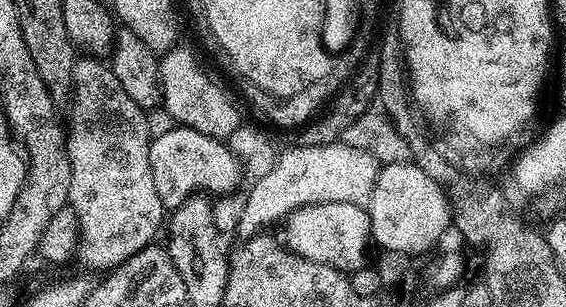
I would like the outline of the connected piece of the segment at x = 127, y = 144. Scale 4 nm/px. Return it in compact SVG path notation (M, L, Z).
M97 57L78 58L75 69L73 70L73 93L71 96L71 106L68 108L69 119L67 115L67 138L65 148L71 161L71 189L69 190L68 206L72 207L75 217L77 218L77 230L79 232L79 242L75 252L76 258L81 258L81 263L85 267L90 267L93 271L108 273L113 268L126 263L135 253L142 251L144 247L150 246L157 235L157 230L162 230L163 220L167 212L165 206L159 201L159 193L155 193L155 181L151 181L151 161L149 160L149 145L151 134L149 135L149 119L146 108L135 105L131 97L127 97L127 89L123 89L121 79L115 77L112 66L108 62L102 61Z

